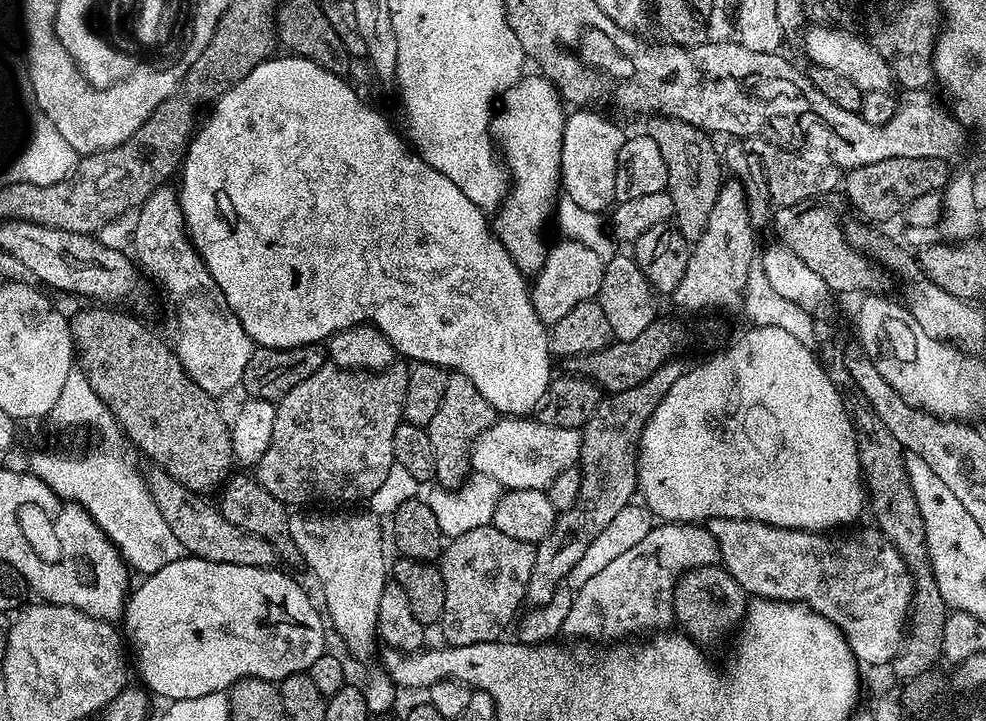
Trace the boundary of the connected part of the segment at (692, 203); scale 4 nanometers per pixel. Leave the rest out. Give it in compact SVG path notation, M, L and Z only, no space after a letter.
M656 114L649 120L652 121L646 128L646 134L654 138L654 142L658 142L658 150L662 150L662 158L666 158L666 190L672 196L675 227L679 228L689 242L695 242L710 222L710 210L714 210L714 202L722 187L720 160L716 157L716 148L703 131L676 116Z

